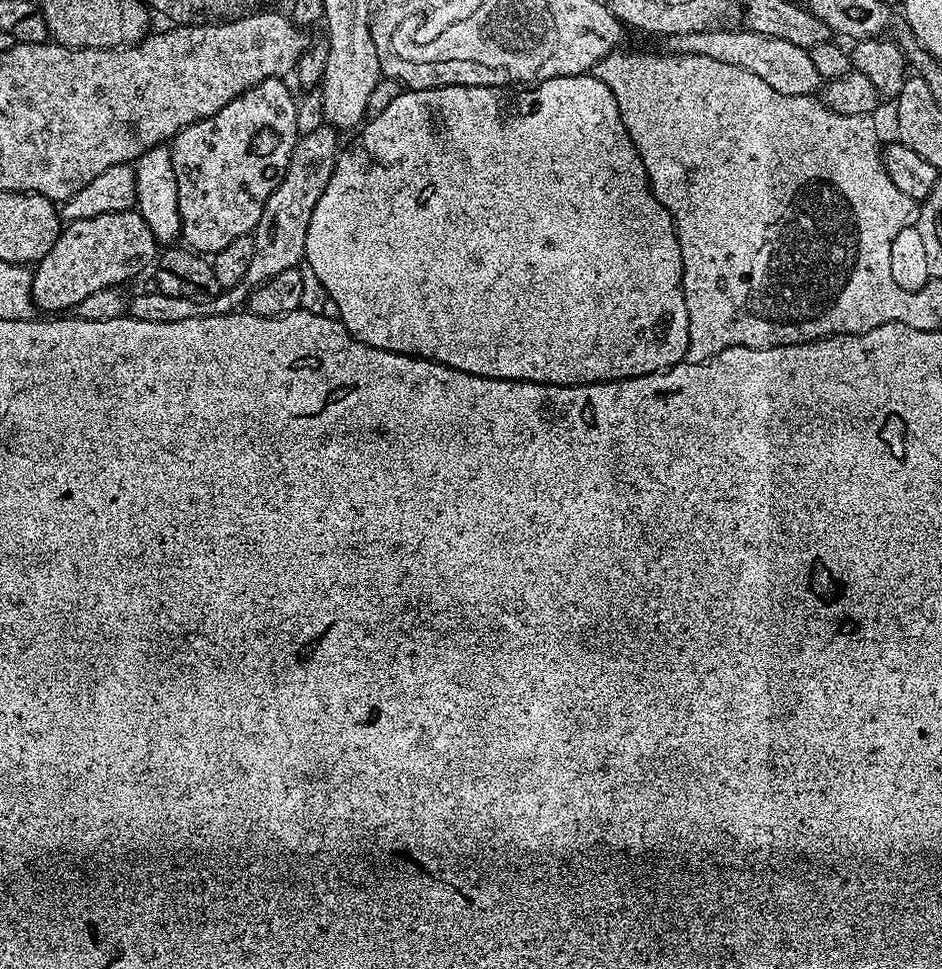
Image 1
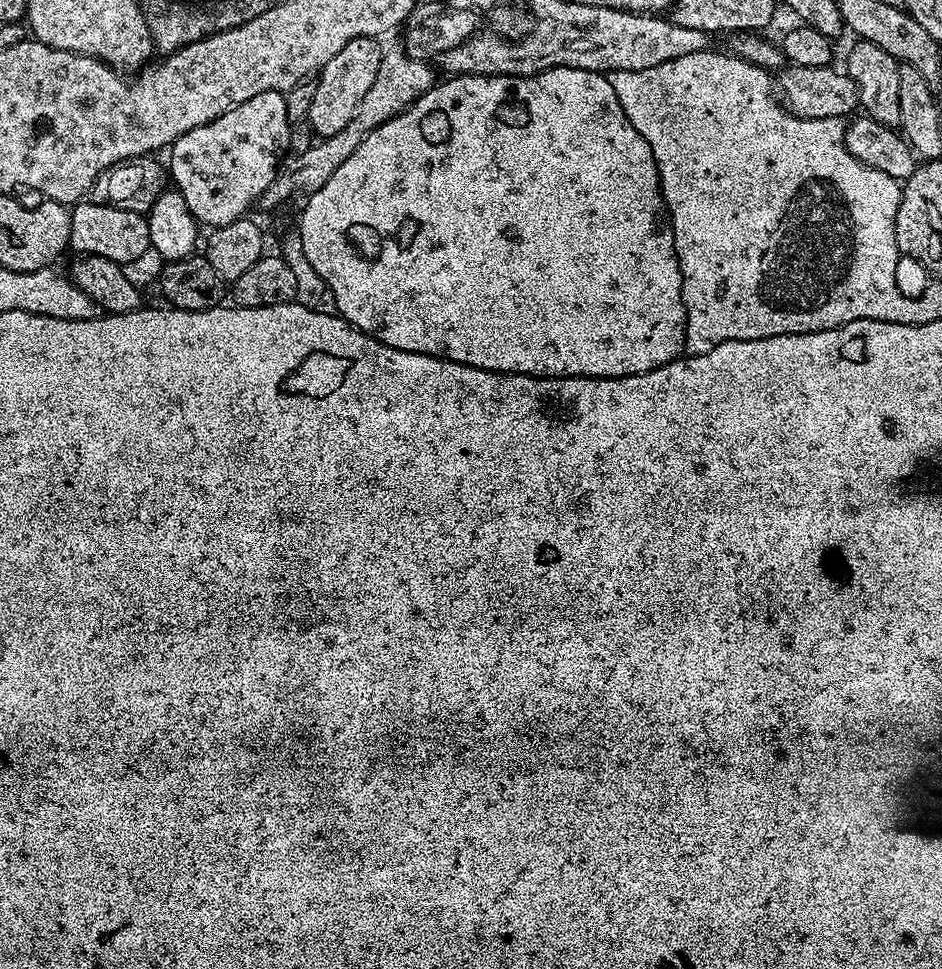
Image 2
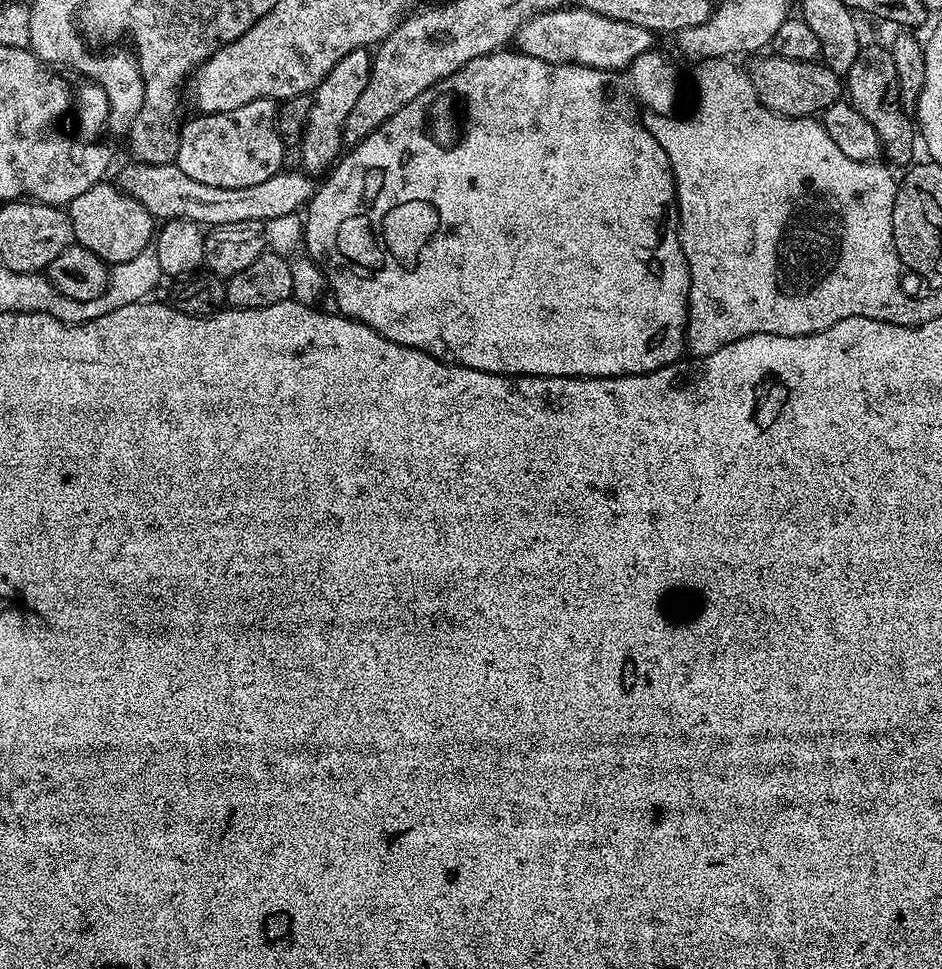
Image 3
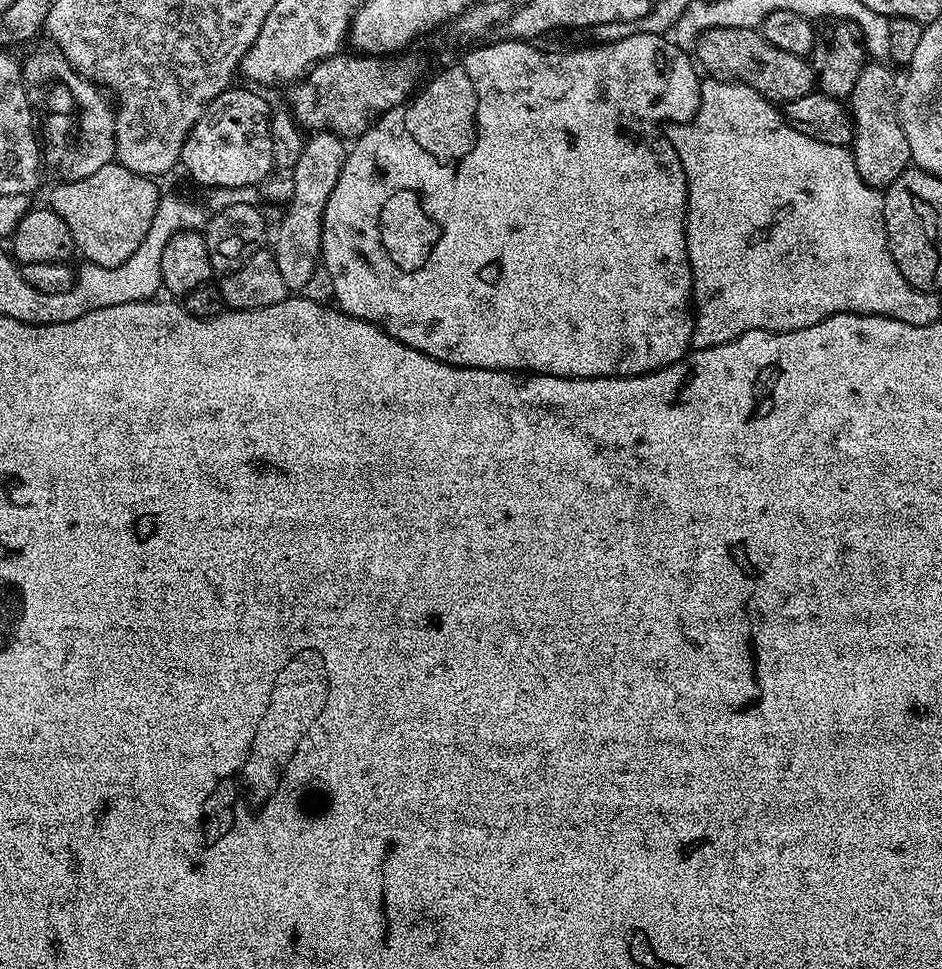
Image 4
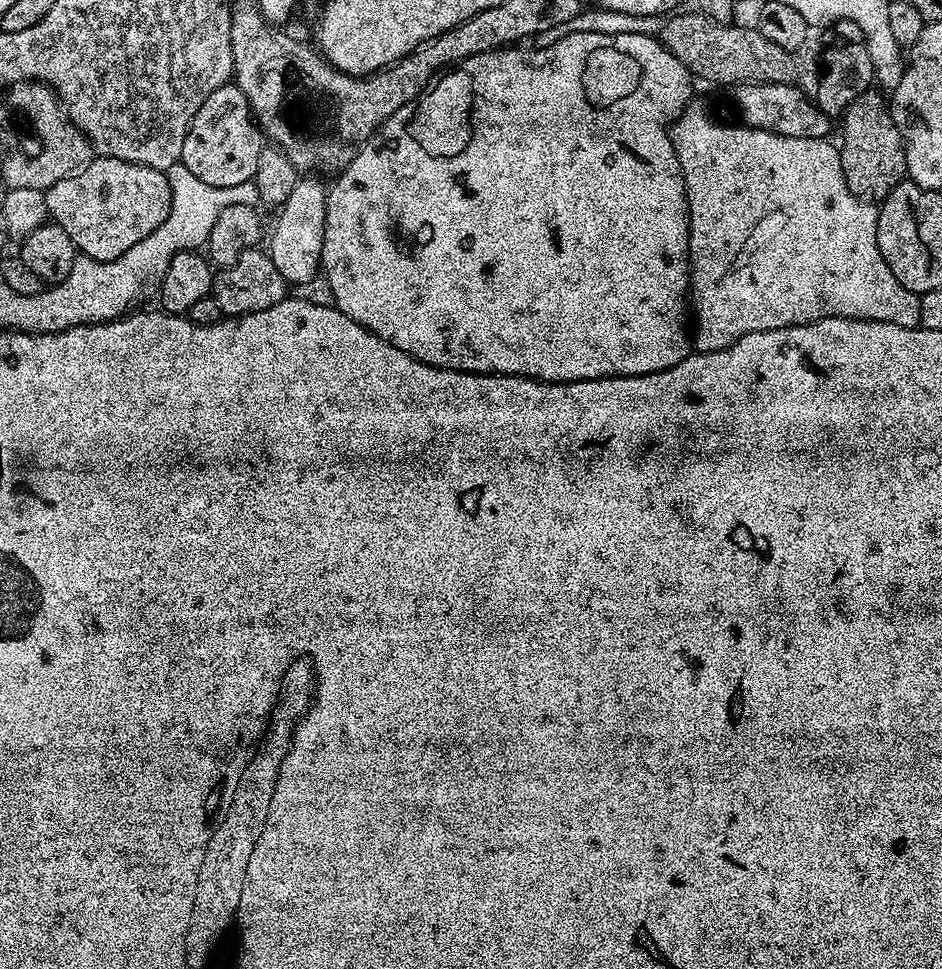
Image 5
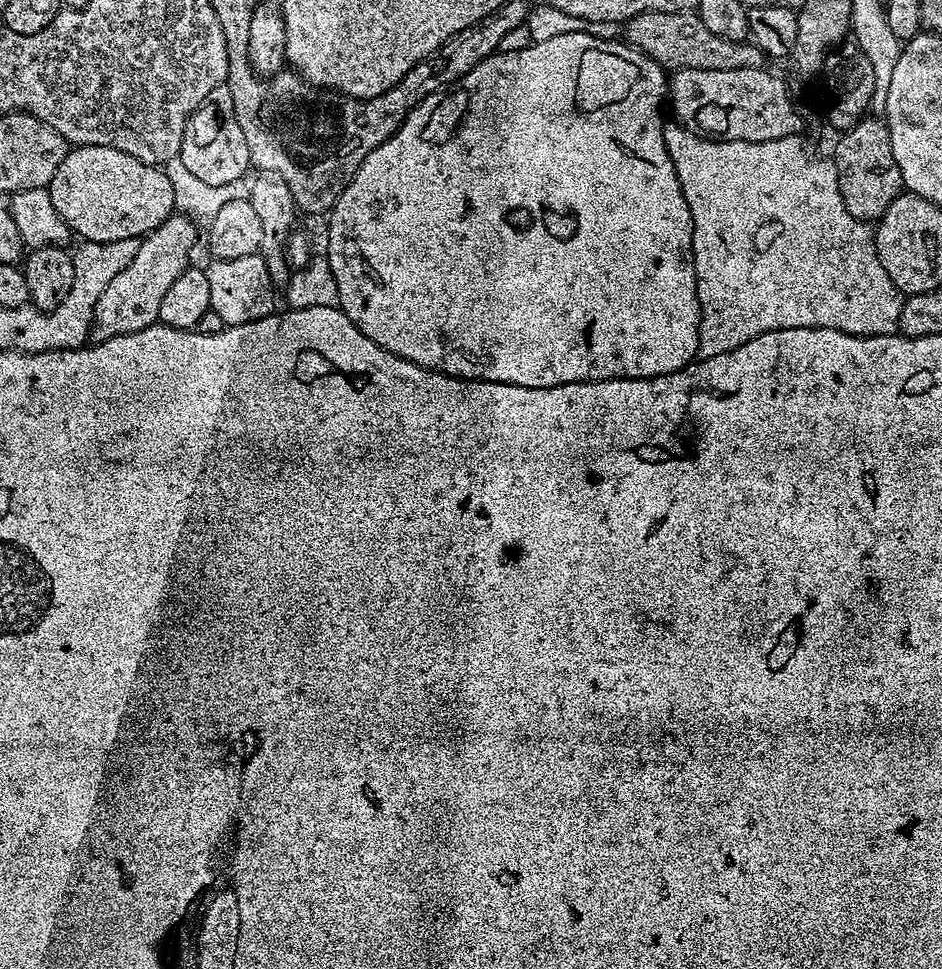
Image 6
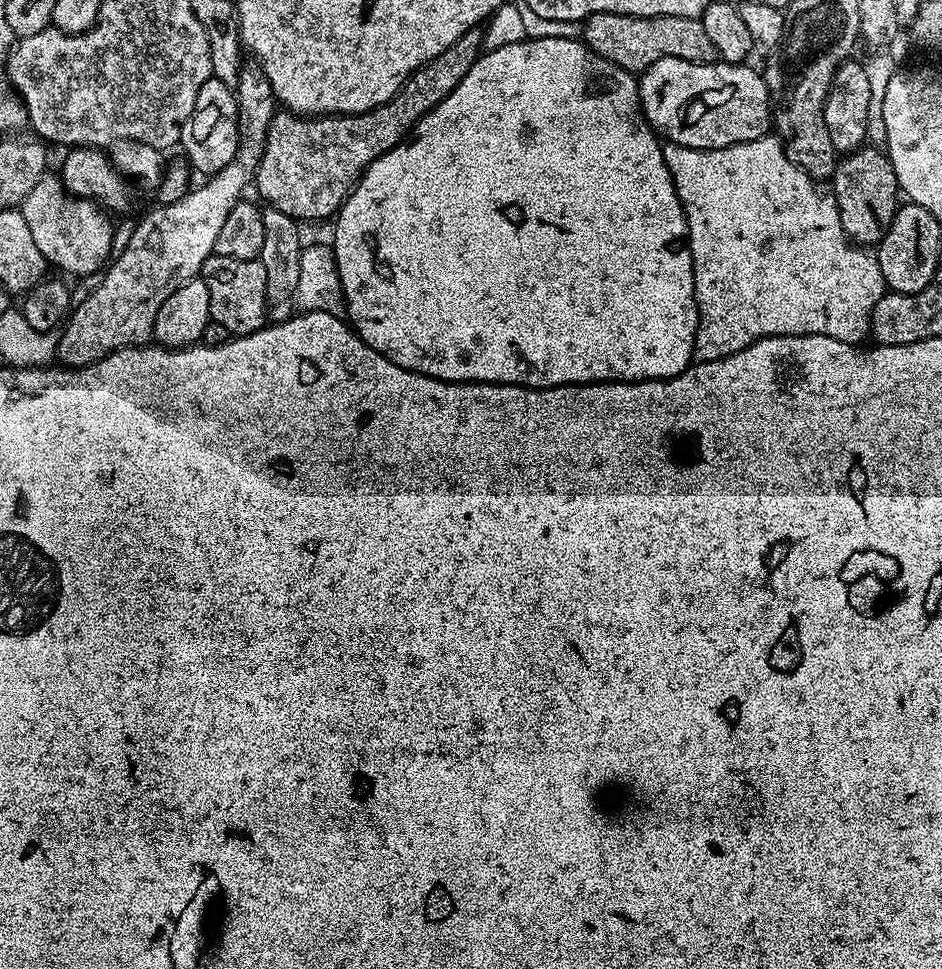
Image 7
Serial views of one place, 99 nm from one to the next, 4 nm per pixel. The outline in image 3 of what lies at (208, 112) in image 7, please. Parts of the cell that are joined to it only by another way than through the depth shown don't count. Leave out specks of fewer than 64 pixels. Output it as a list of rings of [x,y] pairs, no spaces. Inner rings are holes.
[[[255,100],[225,112],[193,115],[193,120],[180,129],[180,145],[175,164],[190,178],[206,182],[206,186],[237,188],[258,186],[285,167],[284,139],[276,125],[277,101]]]

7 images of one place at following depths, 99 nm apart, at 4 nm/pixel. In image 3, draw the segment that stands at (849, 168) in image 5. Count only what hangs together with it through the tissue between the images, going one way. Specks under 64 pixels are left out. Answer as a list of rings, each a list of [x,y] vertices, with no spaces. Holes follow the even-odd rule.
[[[876,44],[869,48],[868,45],[861,47],[858,58],[854,58],[854,66],[850,66],[846,77],[846,96],[856,107],[858,114],[862,114],[862,118],[866,118],[866,122],[870,122],[874,130],[878,130],[883,155],[889,156],[887,159],[893,165],[907,165],[913,159],[912,151],[918,148],[918,128],[900,101],[898,74],[894,70],[892,53],[887,47],[879,48]]]

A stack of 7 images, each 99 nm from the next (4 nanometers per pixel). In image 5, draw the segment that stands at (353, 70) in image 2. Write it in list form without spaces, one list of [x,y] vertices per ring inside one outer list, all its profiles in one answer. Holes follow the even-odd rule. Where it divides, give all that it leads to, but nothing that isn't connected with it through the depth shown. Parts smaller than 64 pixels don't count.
[[[314,176],[297,179],[290,197],[281,205],[268,245],[268,253],[287,285],[308,282],[321,271],[321,250],[325,238],[327,187]]]

